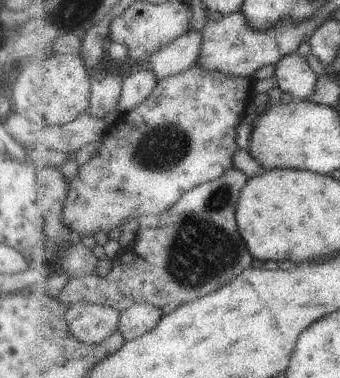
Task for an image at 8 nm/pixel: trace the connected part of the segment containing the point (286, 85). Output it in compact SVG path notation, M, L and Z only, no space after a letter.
M300 54L286 55L276 66L275 78L284 93L293 94L298 101L308 100L316 94L320 76L314 72L310 62Z

